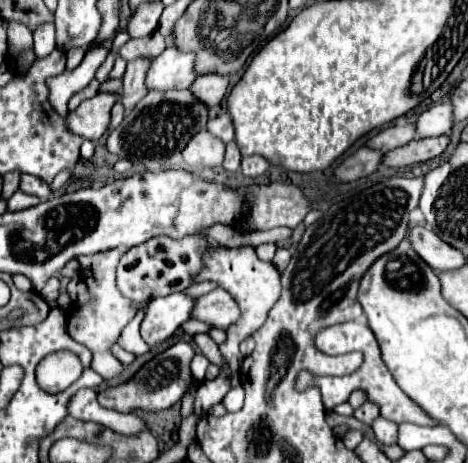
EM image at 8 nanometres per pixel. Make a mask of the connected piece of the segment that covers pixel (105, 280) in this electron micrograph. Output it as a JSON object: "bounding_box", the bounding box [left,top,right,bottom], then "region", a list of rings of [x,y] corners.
{"bounding_box":[66,249,138,381],"region":[[[110,249],[104,253],[88,255],[88,257],[78,257],[80,263],[80,277],[84,279],[84,285],[90,293],[90,301],[84,305],[72,305],[72,309],[66,313],[66,325],[68,333],[74,341],[86,345],[92,351],[92,369],[100,373],[106,381],[122,375],[124,365],[112,355],[112,345],[118,343],[118,337],[122,329],[132,321],[136,315],[138,307],[134,301],[124,297],[120,289],[116,287],[116,267],[120,257],[124,255],[122,249]]]}

